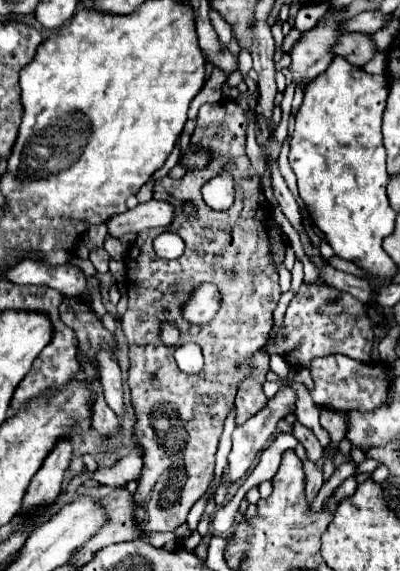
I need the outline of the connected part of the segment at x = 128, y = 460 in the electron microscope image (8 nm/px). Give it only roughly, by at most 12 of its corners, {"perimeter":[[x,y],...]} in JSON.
{"perimeter":[[137,447],[111,469],[97,469],[93,481],[119,487],[137,481],[143,449]]}

